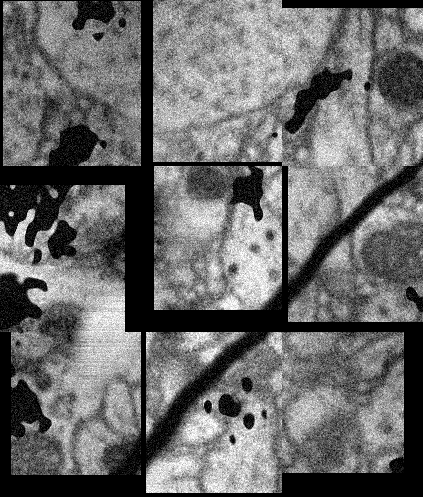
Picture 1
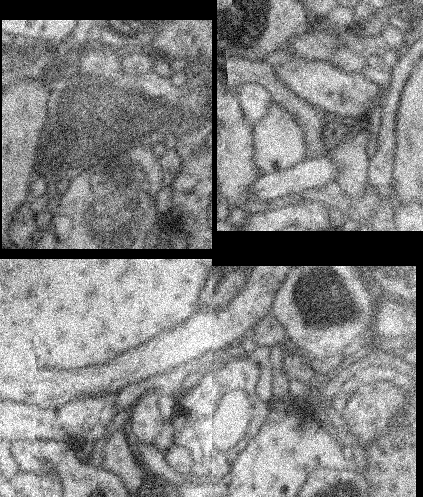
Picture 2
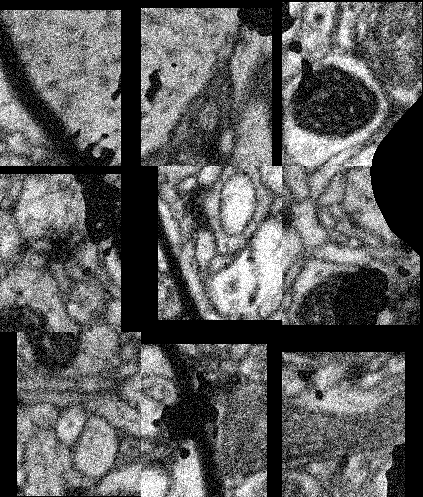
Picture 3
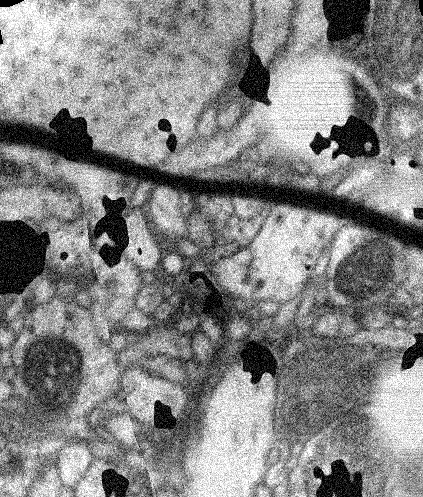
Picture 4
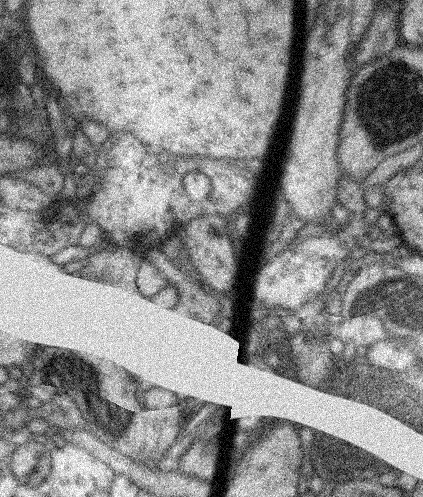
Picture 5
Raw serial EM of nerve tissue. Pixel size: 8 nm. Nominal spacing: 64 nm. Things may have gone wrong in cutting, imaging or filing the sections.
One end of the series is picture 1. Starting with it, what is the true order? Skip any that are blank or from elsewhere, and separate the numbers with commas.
1, 5, 3, 4, 2

